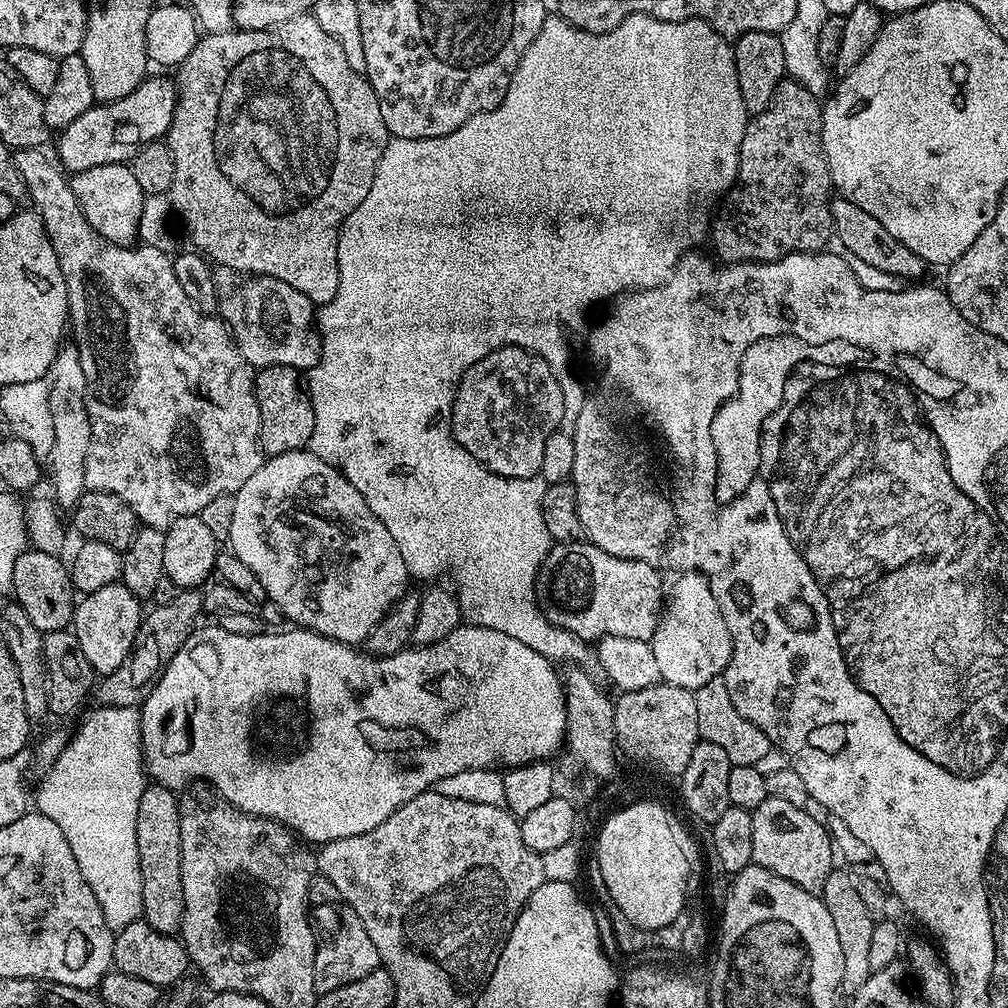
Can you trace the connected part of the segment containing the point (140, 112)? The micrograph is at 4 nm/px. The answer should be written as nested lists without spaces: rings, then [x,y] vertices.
[[[155,74],[149,75],[134,91],[126,94],[126,98],[97,103],[63,128],[56,144],[58,163],[65,173],[75,174],[90,170],[90,166],[131,162],[142,146],[167,137],[175,109],[175,83]]]

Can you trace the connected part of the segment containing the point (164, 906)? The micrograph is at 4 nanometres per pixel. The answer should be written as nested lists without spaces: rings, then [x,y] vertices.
[[[155,782],[145,787],[138,802],[136,841],[142,870],[142,918],[154,930],[176,934],[184,920],[184,895],[182,894],[182,834],[180,814],[182,804],[176,801],[173,789]]]

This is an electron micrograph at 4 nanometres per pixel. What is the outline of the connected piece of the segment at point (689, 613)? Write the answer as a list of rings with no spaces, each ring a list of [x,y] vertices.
[[[700,572],[677,576],[680,577],[667,593],[650,643],[661,681],[695,690],[711,679],[723,677],[724,667],[732,657],[732,639],[730,630],[726,630],[726,618],[722,618],[722,610],[718,610],[718,602],[714,602],[714,590],[710,590],[708,579]]]

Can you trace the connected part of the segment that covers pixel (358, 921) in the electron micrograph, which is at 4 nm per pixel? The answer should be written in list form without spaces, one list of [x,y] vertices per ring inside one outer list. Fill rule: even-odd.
[[[346,903],[325,904],[319,909],[318,939],[314,954],[314,990],[320,996],[330,994],[330,990],[338,990],[338,986],[348,986],[350,982],[358,982],[358,978],[366,978],[375,968],[381,967],[378,946],[370,942],[370,934],[366,934],[362,916],[352,905]]]

